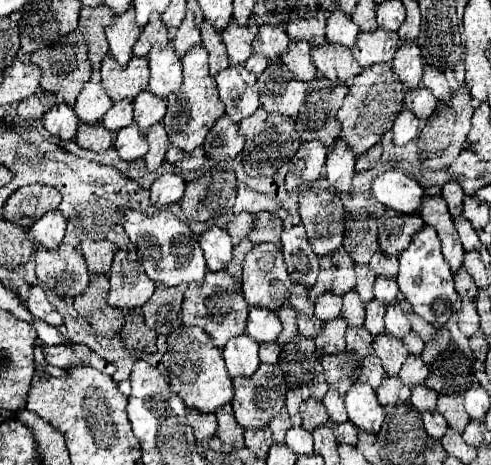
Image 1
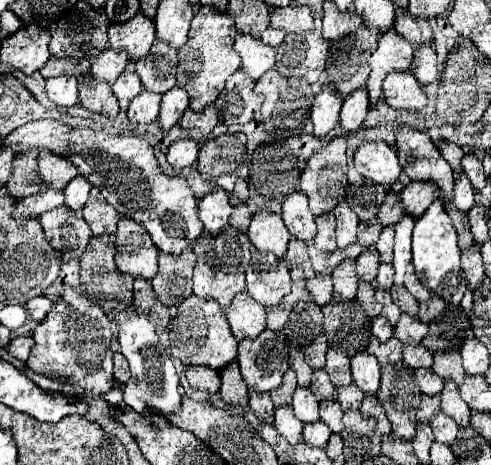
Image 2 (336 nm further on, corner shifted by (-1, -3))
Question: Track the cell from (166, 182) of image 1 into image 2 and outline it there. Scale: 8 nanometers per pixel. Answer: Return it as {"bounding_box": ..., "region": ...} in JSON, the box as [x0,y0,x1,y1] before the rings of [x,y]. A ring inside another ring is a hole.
{"bounding_box":[167,139,199,169],"region":[[[177,139],[169,145],[169,151],[167,151],[167,161],[171,163],[171,167],[175,169],[183,169],[183,167],[191,167],[195,161],[197,161],[197,151],[199,151],[199,145],[195,139]]]}

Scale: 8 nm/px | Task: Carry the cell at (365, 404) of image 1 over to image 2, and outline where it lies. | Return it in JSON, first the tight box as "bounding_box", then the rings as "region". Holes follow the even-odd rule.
{"bounding_box":[351,351,381,393],"region":[[[357,351],[351,357],[351,373],[353,381],[365,391],[365,393],[377,393],[379,389],[379,379],[381,379],[381,367],[379,361],[367,353],[367,351]]]}

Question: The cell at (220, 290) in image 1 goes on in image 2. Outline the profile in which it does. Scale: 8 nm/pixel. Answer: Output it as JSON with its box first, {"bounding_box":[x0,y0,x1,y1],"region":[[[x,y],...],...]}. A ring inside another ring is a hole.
{"bounding_box":[193,225,251,309],"region":[[[231,225],[223,227],[221,233],[239,233],[239,235],[217,235],[213,237],[209,231],[203,231],[199,239],[195,239],[193,251],[197,255],[195,271],[193,271],[193,293],[201,299],[217,299],[223,309],[231,305],[233,295],[245,289],[245,267],[251,259],[251,243],[247,235]]]}

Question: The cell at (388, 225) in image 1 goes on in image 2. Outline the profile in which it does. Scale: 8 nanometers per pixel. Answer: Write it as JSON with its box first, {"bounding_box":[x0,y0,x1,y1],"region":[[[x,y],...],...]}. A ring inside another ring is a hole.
{"bounding_box":[401,181,439,217],"region":[[[411,181],[401,191],[401,203],[405,207],[405,213],[411,213],[415,217],[423,215],[427,207],[439,197],[439,187],[435,187],[433,181]]]}

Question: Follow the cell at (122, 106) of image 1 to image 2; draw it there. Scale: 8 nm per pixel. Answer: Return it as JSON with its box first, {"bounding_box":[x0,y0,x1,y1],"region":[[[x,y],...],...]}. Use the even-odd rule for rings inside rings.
{"bounding_box":[113,71,143,109],"region":[[[129,71],[121,73],[119,79],[117,79],[115,85],[113,85],[113,93],[115,93],[115,97],[119,99],[119,105],[121,105],[123,109],[131,103],[131,99],[133,99],[135,95],[139,95],[141,89],[143,89],[143,85],[141,85],[139,75],[137,75],[137,73],[129,73]]]}

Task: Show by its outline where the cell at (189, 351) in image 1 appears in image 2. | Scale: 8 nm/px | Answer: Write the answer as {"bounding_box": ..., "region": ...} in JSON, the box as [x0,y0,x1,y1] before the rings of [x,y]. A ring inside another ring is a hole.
{"bounding_box":[169,295,237,371],"region":[[[197,295],[187,297],[177,307],[177,313],[173,317],[173,327],[169,331],[169,341],[171,341],[169,353],[175,359],[179,359],[183,365],[199,363],[219,371],[237,357],[237,341],[231,333],[225,311],[219,307],[215,299],[199,299]]]}

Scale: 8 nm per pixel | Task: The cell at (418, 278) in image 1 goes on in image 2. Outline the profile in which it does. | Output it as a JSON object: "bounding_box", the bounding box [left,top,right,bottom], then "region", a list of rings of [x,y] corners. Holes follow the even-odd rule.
{"bounding_box":[413,199,467,305],"region":[[[435,199],[431,207],[415,221],[413,229],[413,265],[417,271],[417,277],[427,285],[429,291],[441,295],[445,301],[459,305],[461,297],[467,289],[467,279],[461,269],[461,251],[457,247],[457,231],[441,203],[441,199]]]}

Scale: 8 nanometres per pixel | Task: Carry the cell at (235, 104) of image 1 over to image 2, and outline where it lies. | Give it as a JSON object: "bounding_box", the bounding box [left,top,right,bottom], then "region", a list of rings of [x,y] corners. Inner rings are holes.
{"bounding_box":[235,33,275,79],"region":[[[241,33],[235,39],[235,49],[241,55],[241,69],[245,69],[253,79],[259,79],[275,65],[275,47],[263,43],[253,35]]]}

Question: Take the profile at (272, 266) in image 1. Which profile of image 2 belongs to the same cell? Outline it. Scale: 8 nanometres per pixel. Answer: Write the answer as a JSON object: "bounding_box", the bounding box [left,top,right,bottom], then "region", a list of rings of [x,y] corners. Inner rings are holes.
{"bounding_box":[247,209,289,257],"region":[[[259,209],[251,219],[247,235],[253,247],[259,251],[273,251],[279,257],[283,257],[287,251],[289,231],[279,213]]]}

